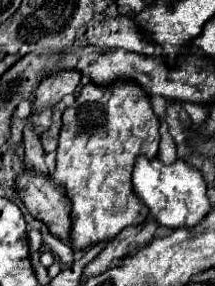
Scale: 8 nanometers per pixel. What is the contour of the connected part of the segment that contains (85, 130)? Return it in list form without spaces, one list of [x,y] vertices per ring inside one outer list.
[[[126,80],[112,90],[88,82],[78,100],[64,110],[62,122],[52,180],[64,186],[66,196],[72,200],[72,250],[88,250],[102,240],[112,240],[128,226],[144,224],[148,208],[134,196],[132,170],[138,156],[156,158],[158,154],[160,122],[148,94]]]

